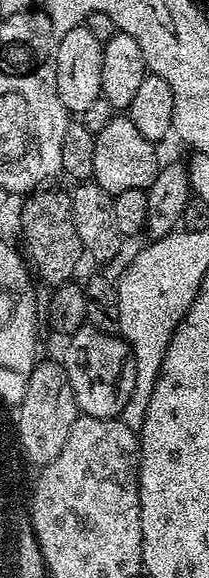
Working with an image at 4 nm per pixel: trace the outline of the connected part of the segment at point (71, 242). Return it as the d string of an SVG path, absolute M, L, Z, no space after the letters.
M51 188L30 192L22 200L19 223L36 276L38 273L51 287L58 287L74 278L73 273L80 259L83 259L84 247L75 230L74 217L71 216L70 194Z

